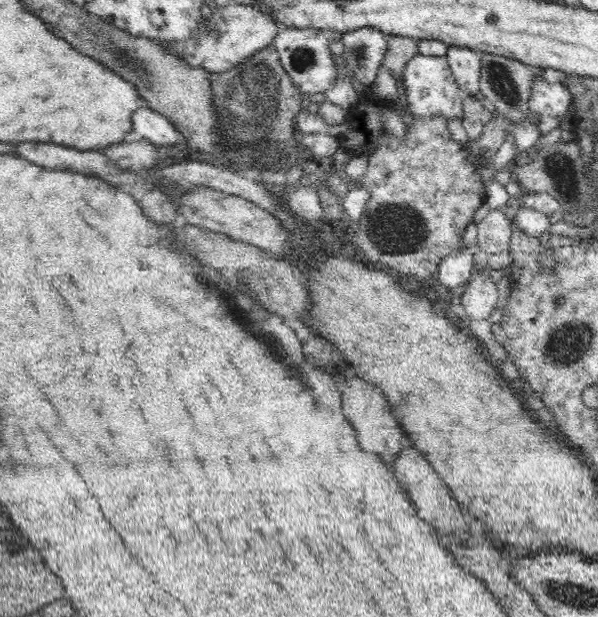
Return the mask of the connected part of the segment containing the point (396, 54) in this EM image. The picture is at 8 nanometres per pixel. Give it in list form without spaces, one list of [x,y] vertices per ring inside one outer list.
[[[390,35],[387,38],[387,52],[382,65],[386,67],[392,76],[404,75],[408,62],[420,55],[418,40]]]

